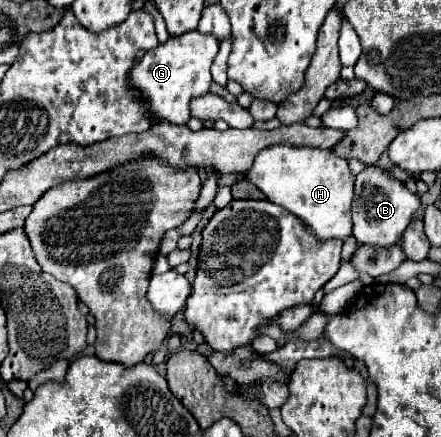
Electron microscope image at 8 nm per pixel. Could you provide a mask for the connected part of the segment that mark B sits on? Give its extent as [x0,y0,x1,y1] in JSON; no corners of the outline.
[352,166,420,246]

